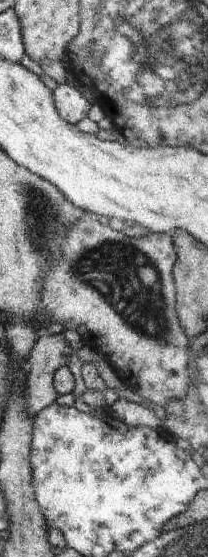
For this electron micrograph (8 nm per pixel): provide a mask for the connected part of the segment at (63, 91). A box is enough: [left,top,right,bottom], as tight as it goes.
[52,84,91,125]

